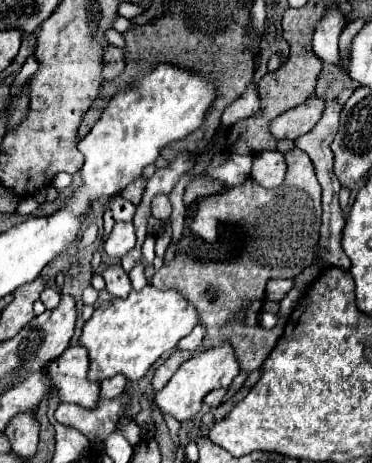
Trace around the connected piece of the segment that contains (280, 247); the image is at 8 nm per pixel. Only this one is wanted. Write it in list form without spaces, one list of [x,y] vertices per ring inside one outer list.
[[[299,148],[289,150],[285,154],[285,158],[287,158],[287,172],[285,172],[285,180],[279,188],[267,190],[261,184],[257,184],[253,178],[247,178],[247,182],[243,182],[243,186],[233,186],[231,190],[225,190],[221,194],[199,200],[197,212],[209,212],[209,220],[219,220],[221,224],[233,228],[243,238],[243,250],[233,260],[199,262],[187,254],[175,254],[175,258],[171,262],[165,262],[163,268],[159,272],[155,272],[153,278],[149,280],[151,286],[163,288],[163,290],[167,290],[171,286],[179,288],[179,292],[183,292],[185,298],[197,308],[201,322],[209,330],[201,348],[197,348],[195,352],[173,352],[169,356],[169,360],[165,360],[165,364],[159,366],[159,370],[155,372],[155,378],[153,378],[155,392],[159,392],[171,380],[171,376],[177,372],[181,362],[191,358],[191,354],[217,346],[219,342],[233,342],[241,370],[253,372],[263,364],[263,360],[269,356],[269,350],[273,348],[273,344],[279,340],[277,336],[255,336],[255,332],[259,328],[261,300],[265,298],[265,284],[273,278],[295,278],[307,266],[313,264],[315,248],[317,248],[317,240],[319,240],[319,226],[321,226],[321,186],[315,178],[315,168],[313,168],[311,158]]]

